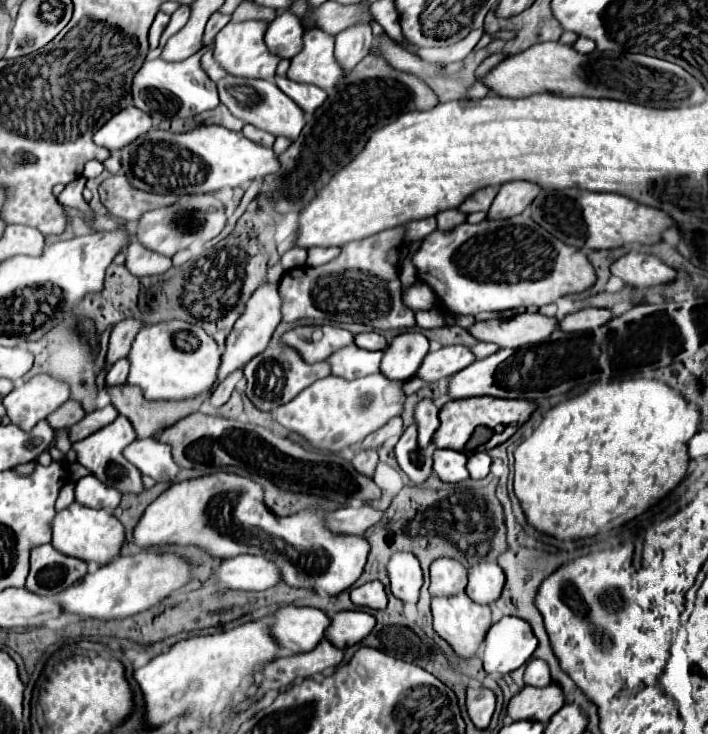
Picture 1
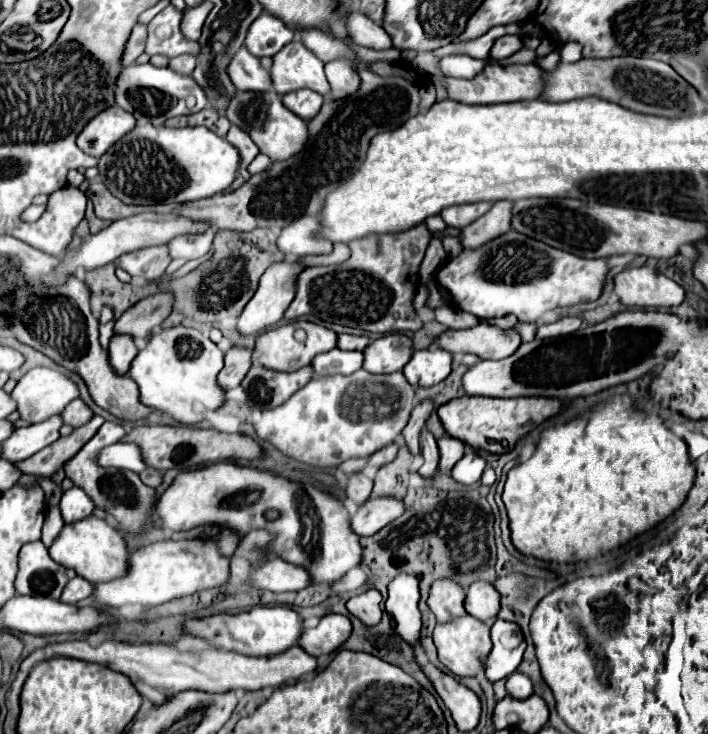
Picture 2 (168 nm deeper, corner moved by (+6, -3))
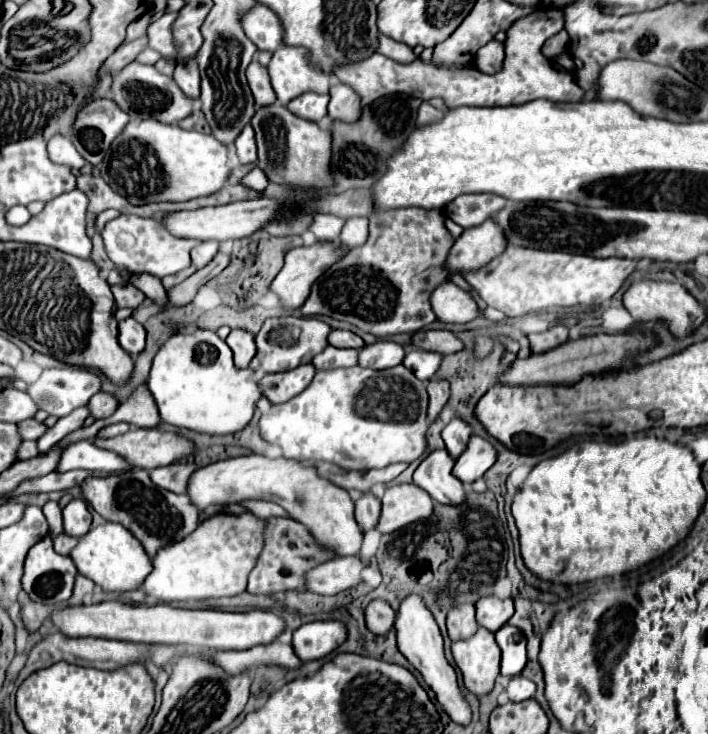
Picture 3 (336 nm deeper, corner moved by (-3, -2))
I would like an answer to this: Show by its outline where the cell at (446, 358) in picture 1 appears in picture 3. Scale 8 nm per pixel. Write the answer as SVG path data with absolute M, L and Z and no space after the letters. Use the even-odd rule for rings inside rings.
M409 351L403 359L403 365L407 369L411 369L419 379L423 381L429 381L435 371L439 369L439 363L441 363L441 355L439 353L427 353L427 351Z

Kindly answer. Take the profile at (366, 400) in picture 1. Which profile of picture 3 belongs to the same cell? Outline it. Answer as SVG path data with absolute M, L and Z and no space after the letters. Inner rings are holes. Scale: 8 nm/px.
M359 365L317 371L307 391L301 391L287 403L271 405L271 409L261 415L261 437L277 443L283 457L329 461L345 471L413 463L427 449L427 403L425 383L403 365L383 373Z

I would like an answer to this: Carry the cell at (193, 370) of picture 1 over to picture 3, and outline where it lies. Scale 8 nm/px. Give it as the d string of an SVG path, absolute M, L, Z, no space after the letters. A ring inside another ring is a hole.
M197 329L193 333L173 335L163 343L163 347L153 359L153 367L149 373L149 389L157 401L159 415L165 423L207 435L231 435L243 431L249 425L255 413L255 405L263 395L259 383L253 379L253 373L255 371L251 369L237 369L233 365L231 349L223 339L215 335L215 331Z

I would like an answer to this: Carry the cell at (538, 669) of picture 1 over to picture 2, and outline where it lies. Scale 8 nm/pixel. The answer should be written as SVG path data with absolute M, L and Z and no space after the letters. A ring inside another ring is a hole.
M514 672L514 674L508 678L508 682L506 682L506 690L508 690L510 696L520 698L520 700L522 700L522 698L528 698L528 696L534 694L532 680L530 680L526 674L522 674L522 672Z

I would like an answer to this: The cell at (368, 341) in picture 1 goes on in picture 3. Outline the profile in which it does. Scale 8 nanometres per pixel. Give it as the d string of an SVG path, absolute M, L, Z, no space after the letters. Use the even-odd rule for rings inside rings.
M333 329L329 333L329 345L333 347L351 347L351 349L363 349L365 343L359 335L351 333L351 331L339 331L339 329Z

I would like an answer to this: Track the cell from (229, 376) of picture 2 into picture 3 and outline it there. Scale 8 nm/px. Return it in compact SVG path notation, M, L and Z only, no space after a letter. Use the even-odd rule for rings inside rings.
M231 329L231 333L227 335L225 343L231 347L233 351L233 359L235 359L235 367L245 369L249 367L249 361L255 355L255 341L253 341L253 333L245 331L245 329Z

